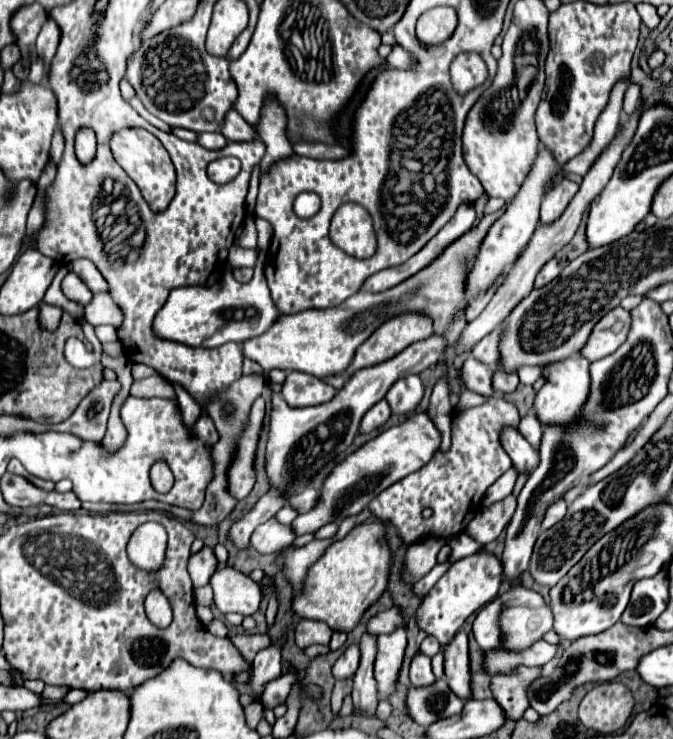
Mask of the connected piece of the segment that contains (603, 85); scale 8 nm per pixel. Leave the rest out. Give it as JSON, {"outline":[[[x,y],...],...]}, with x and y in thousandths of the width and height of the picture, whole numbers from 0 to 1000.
{"outline":[[[878,3],[834,5],[816,24],[819,68],[810,87],[810,124],[795,165],[801,189],[822,203],[831,222],[863,208],[878,187],[890,154],[905,138],[911,116],[938,103],[938,78],[949,54],[952,24],[941,4],[887,8]]]}

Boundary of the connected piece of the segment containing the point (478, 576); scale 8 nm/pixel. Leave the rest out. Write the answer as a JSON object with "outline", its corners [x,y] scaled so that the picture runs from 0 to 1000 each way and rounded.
{"outline":[[[712,744],[676,763],[667,766],[667,771],[649,785],[649,790],[629,806],[626,820],[617,828],[620,847],[629,855],[637,855],[646,861],[655,874],[667,871],[670,863],[685,853],[688,842],[712,823],[718,823],[724,815],[730,815],[744,793],[744,779],[747,779],[747,766],[738,752],[733,752],[724,744]]]}

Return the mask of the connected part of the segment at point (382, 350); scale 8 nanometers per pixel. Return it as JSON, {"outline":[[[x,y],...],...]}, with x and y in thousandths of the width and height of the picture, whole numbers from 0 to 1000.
{"outline":[[[611,422],[611,425],[593,425],[587,430],[578,430],[539,463],[522,490],[522,495],[513,501],[513,509],[519,512],[527,501],[572,490],[611,468],[614,463],[632,460],[643,452],[643,436],[629,422]]]}

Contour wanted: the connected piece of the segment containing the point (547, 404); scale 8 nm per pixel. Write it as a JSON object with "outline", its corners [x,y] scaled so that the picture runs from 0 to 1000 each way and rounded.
{"outline":[[[837,487],[819,490],[819,495],[807,495],[810,520],[798,530],[795,558],[807,574],[842,574],[851,571],[875,536],[875,490],[872,487]]]}

